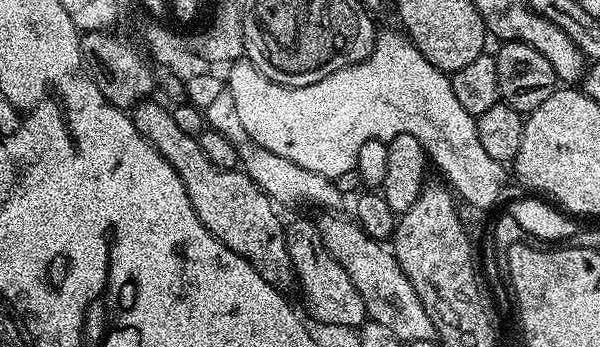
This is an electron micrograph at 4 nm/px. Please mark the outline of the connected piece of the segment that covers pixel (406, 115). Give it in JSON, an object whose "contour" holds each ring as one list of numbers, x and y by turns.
{"contour":[[380,32,367,60,333,71,333,75,317,83,296,89,288,85,275,89,276,85,273,82,265,85,265,95,259,95,259,117,243,117,241,124,258,145,273,151,273,155,281,155,281,159,289,159,289,163,297,163,297,167,305,167,305,171,336,179,345,171,354,169,357,151,361,151,368,139,388,142,404,133,413,135,413,139,423,144,430,162,443,172,442,180,454,190,462,204,464,201,475,209,491,209,507,185,504,162,491,158,485,147,481,147,475,118,461,107,461,103,457,103,450,76,426,61,402,32]]}

